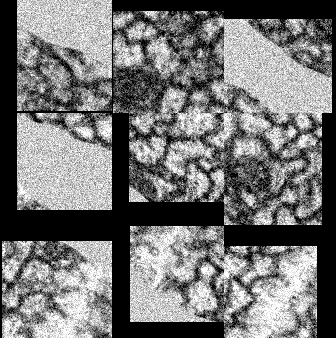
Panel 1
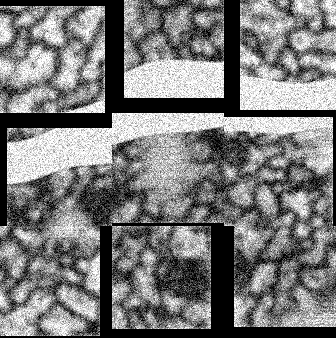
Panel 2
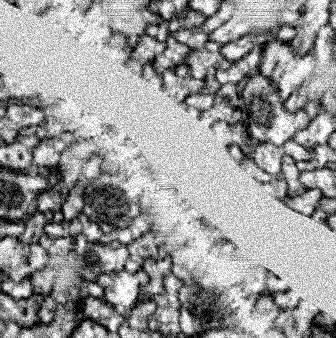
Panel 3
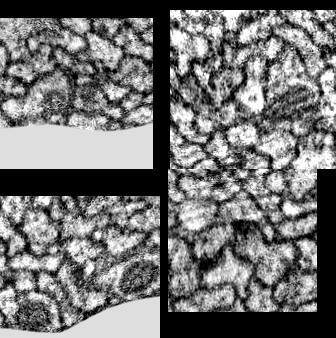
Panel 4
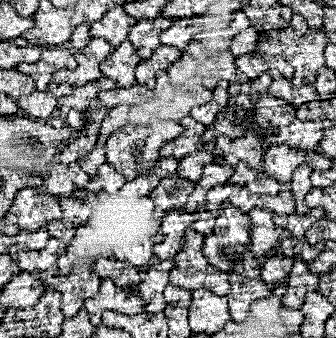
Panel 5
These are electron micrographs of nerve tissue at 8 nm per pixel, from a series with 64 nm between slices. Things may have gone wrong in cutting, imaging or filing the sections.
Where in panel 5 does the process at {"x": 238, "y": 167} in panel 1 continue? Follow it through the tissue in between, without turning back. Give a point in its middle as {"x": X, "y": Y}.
{"x": 277, "y": 124}

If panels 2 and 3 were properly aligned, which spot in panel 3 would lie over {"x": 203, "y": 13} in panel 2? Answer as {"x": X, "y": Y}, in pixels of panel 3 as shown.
{"x": 231, "y": 45}

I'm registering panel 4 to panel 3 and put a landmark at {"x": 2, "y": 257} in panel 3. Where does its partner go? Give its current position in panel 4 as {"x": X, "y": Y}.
{"x": 308, "y": 176}

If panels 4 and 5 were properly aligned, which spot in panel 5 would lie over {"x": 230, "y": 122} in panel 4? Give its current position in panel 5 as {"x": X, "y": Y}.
{"x": 291, "y": 254}

